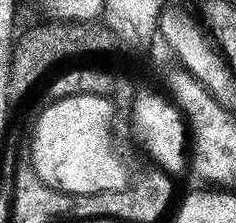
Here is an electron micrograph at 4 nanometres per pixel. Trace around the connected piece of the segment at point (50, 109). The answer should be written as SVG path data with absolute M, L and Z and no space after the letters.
M66 96L46 105L31 136L31 169L41 182L68 196L95 196L127 187L127 168L111 145L111 108L106 96Z

